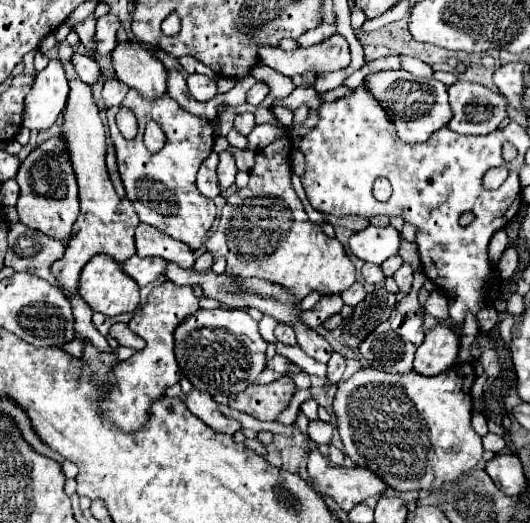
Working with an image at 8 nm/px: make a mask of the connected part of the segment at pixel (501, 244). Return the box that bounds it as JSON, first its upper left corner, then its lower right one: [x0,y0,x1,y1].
[489,229,509,265]

